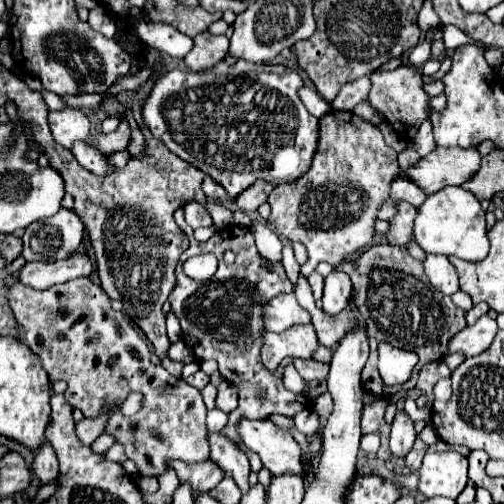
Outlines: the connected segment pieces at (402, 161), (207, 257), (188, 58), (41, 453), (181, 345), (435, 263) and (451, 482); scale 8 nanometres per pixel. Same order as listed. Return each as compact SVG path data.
M403 149L403 151L399 153L399 167L401 167L401 169L407 169L407 167L415 165L419 159L421 159L421 157L419 157L413 149Z
M205 253L205 255L197 255L197 257L191 257L185 261L183 265L185 273L195 279L195 281L207 281L213 277L215 269L217 269L217 259L215 255L211 253Z
M209 31L197 33L193 37L193 49L185 55L185 65L189 71L205 71L223 61L229 51L229 39L225 35L211 35Z
M43 443L43 447L35 453L33 473L37 475L37 479L41 481L41 485L55 483L55 479L57 479L57 475L59 475L59 469L57 469L55 451L51 449L49 443Z
M177 341L167 349L167 357L174 361L180 361L183 364L190 363L193 360L193 351L185 345L185 341Z
M427 255L423 265L425 275L429 277L429 281L437 291L441 291L443 295L453 295L459 289L457 271L453 269L453 265L445 255Z
M429 451L419 467L417 491L431 497L451 497L457 495L467 485L467 459L457 451Z

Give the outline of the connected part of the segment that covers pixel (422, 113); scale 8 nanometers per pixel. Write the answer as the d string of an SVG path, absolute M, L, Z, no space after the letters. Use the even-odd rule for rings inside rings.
M401 65L395 71L373 71L369 75L371 79L371 89L367 93L367 101L371 103L371 107L377 109L379 115L385 117L387 123L391 123L391 127L407 137L409 127L419 127L423 123L423 119L429 117L431 107L429 103L429 95L423 91L423 83L421 83L421 73L417 71L417 67L413 65Z

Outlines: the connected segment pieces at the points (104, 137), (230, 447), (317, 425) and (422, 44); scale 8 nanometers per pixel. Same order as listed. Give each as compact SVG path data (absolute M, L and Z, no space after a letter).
M121 121L117 131L113 131L113 133L97 133L97 135L93 135L89 139L89 143L93 147L97 147L99 153L105 153L105 155L127 149L127 143L129 143L129 125L127 125L127 121Z
M207 431L209 433L209 447L211 447L211 459L229 475L235 479L235 483L239 485L239 489L243 493L249 491L249 483L247 483L247 471L249 469L249 461L245 457L245 453L223 433L215 433L215 431Z
M303 409L301 413L297 413L297 417L293 417L293 421L295 421L295 427L307 437L321 429L321 421L313 409Z
M427 39L419 41L417 47L409 53L409 61L411 61L413 65L423 65L423 63L429 59L429 49L431 49L431 43L429 43Z

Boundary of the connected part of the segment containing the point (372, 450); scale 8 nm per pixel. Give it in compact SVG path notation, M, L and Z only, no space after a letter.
M379 433L365 435L365 437L361 439L361 449L363 449L367 455L375 455L377 449L379 449Z

